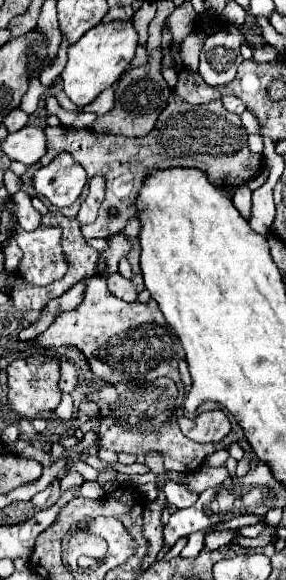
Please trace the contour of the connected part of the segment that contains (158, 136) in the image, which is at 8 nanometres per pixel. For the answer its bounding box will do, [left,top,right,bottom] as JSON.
[23,93,263,237]

